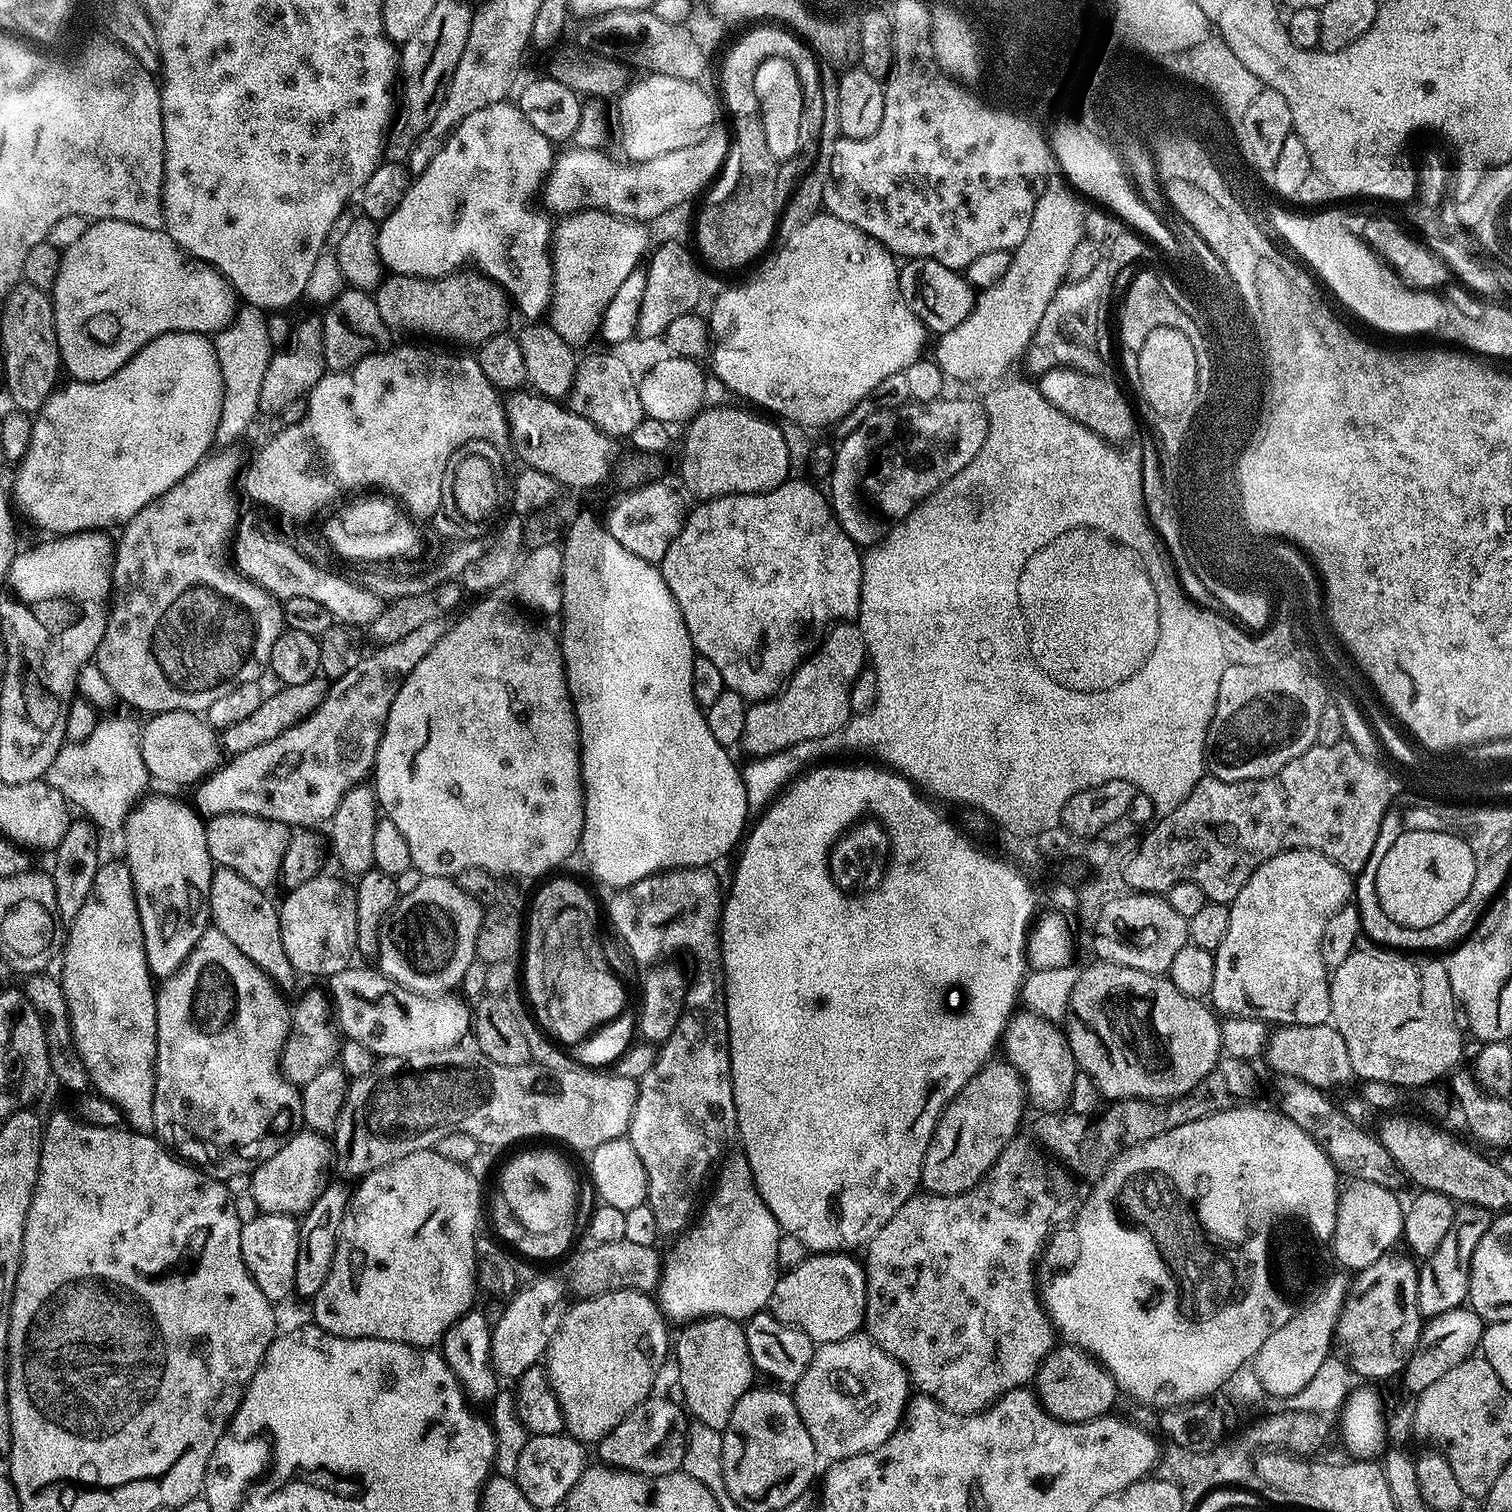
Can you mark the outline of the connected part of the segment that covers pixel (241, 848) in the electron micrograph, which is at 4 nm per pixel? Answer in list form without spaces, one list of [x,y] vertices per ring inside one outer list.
[[[237,812],[213,816],[206,824],[206,846],[213,861],[219,867],[233,868],[242,874],[242,878],[246,878],[246,882],[265,890],[271,889],[271,884],[280,880],[289,835],[289,825],[261,816],[243,816]]]

